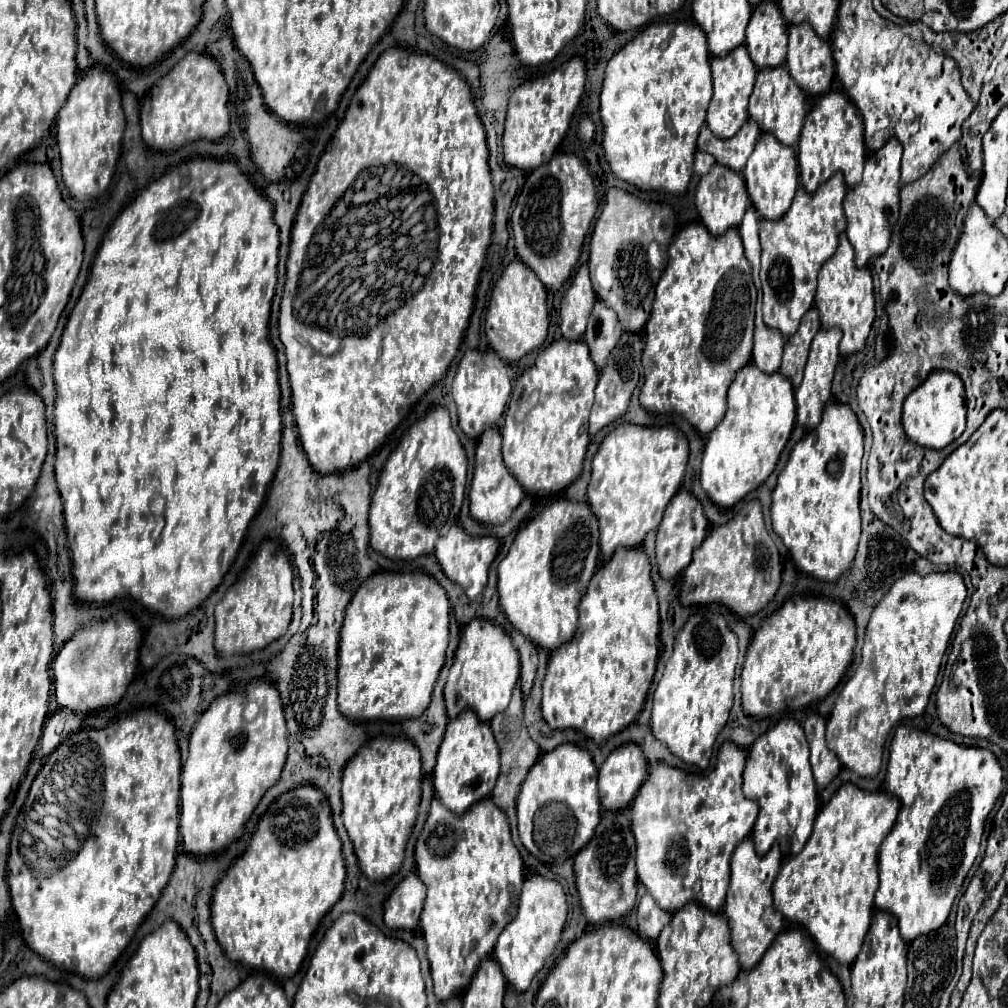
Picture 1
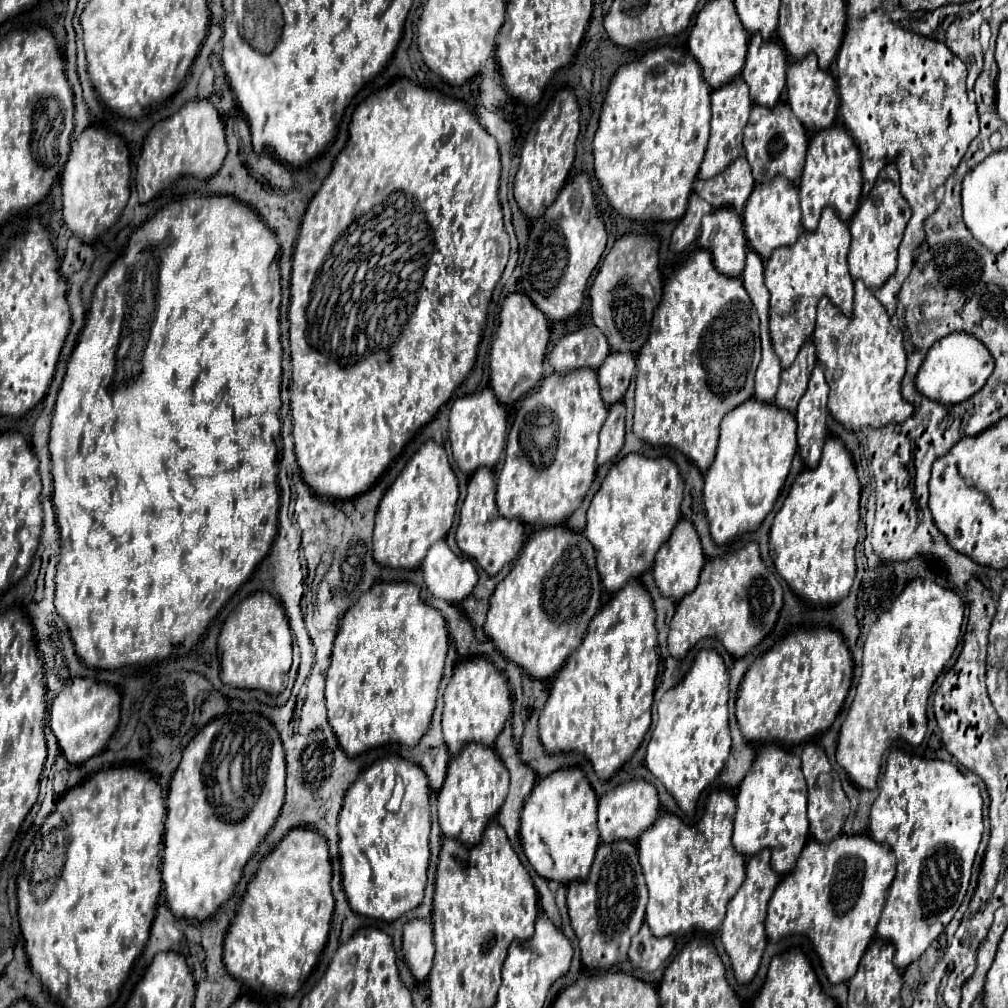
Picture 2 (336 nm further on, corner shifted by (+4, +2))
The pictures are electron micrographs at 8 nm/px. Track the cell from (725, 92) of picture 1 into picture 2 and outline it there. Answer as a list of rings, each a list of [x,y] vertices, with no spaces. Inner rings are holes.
[[[737,77],[735,81],[723,85],[721,89],[711,93],[711,137],[709,137],[709,145],[707,145],[707,153],[705,159],[701,163],[701,171],[699,177],[701,179],[711,179],[719,173],[723,173],[723,169],[727,169],[727,165],[731,165],[737,157],[743,155],[743,127],[749,121],[753,109],[753,99],[749,95],[747,83]]]

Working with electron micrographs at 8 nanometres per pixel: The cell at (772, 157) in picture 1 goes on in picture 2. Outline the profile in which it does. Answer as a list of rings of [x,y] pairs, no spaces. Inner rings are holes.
[[[775,177],[773,181],[769,181],[769,185],[757,183],[745,205],[743,229],[745,229],[745,239],[747,239],[749,247],[755,249],[755,253],[759,253],[759,257],[763,257],[763,261],[767,261],[767,257],[771,257],[771,253],[775,249],[791,247],[803,231],[799,195],[797,195],[795,185],[783,177]]]

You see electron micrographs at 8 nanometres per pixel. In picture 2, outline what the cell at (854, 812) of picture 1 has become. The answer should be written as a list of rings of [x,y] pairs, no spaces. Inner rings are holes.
[[[841,835],[829,845],[809,841],[795,869],[781,877],[769,901],[767,939],[779,941],[793,933],[807,935],[821,957],[829,983],[849,981],[875,937],[875,927],[893,877],[895,857],[887,845],[879,845],[867,835]]]

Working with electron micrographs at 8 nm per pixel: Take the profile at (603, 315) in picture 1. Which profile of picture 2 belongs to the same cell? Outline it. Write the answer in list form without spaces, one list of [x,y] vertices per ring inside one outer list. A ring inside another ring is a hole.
[[[611,353],[605,363],[599,367],[599,385],[601,397],[607,405],[615,405],[623,399],[635,373],[633,353]]]

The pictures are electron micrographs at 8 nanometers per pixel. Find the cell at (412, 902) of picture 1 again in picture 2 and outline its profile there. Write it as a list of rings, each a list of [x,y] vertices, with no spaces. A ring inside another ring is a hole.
[[[413,919],[403,927],[403,957],[415,981],[423,983],[433,967],[433,927],[425,919]]]

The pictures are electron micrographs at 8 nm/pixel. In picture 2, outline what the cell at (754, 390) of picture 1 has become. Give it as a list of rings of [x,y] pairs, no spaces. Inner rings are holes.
[[[749,399],[721,421],[719,449],[713,465],[705,473],[703,501],[709,519],[711,539],[717,545],[729,543],[733,537],[757,531],[773,509],[797,451],[797,421],[793,413]]]

